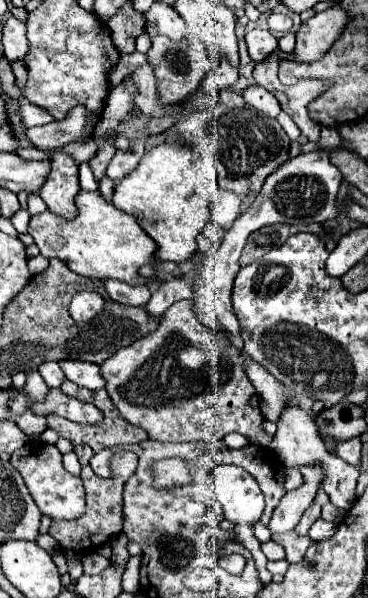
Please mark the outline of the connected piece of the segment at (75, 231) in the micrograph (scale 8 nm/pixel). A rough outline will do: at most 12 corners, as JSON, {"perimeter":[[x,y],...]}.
{"perimeter":[[98,191],[78,193],[78,215],[34,215],[40,255],[70,271],[124,283],[180,277],[154,259],[154,241]]}

